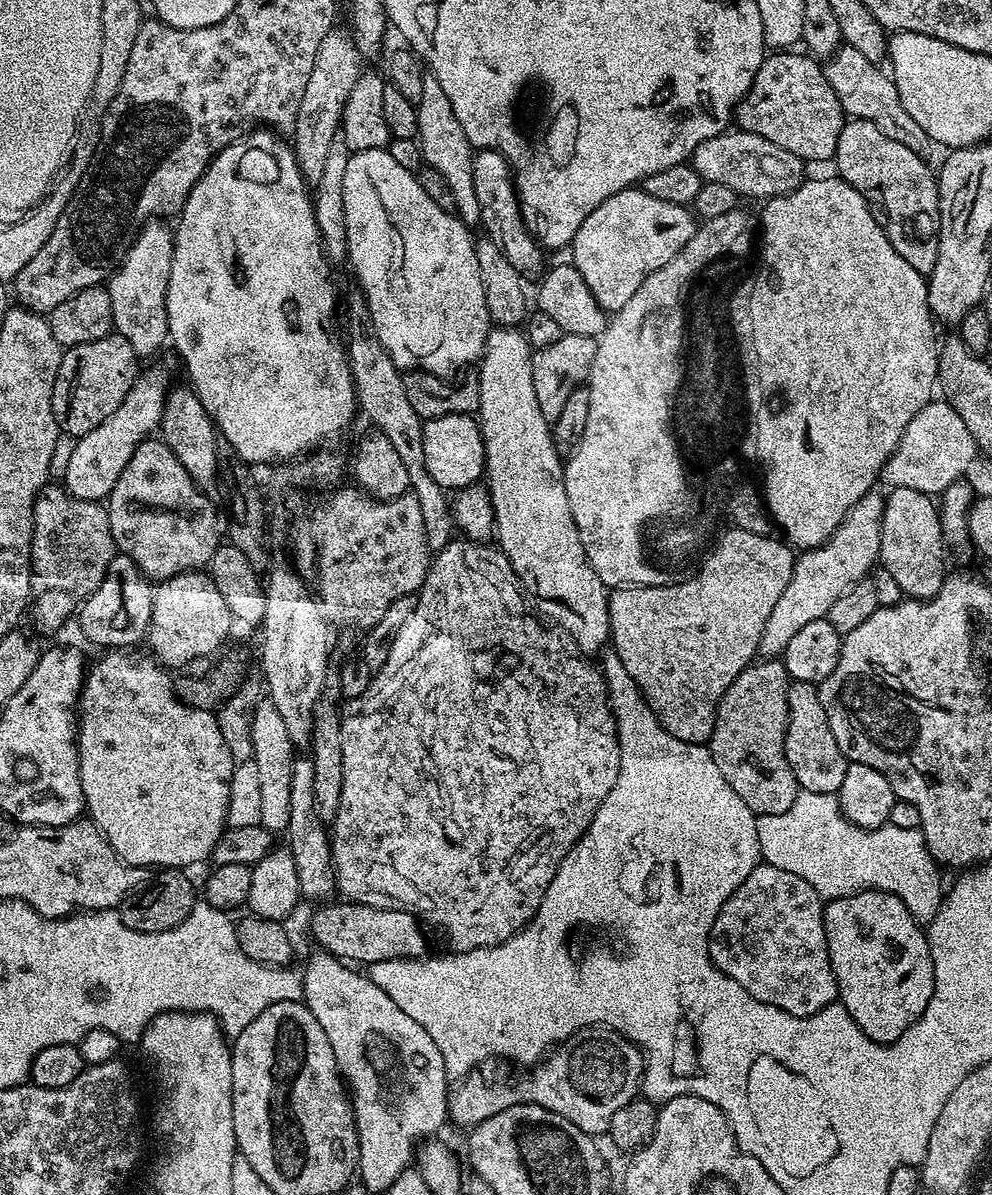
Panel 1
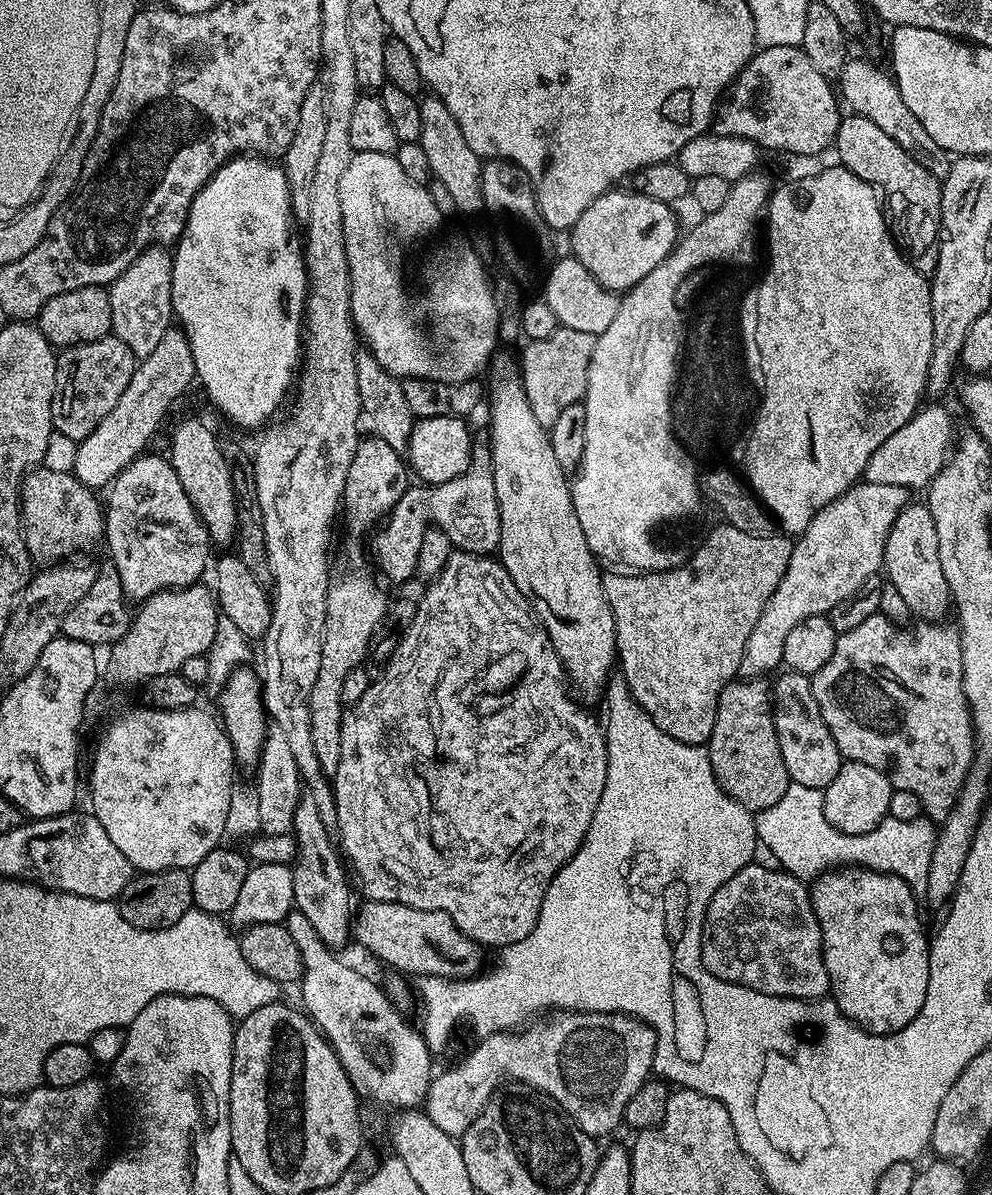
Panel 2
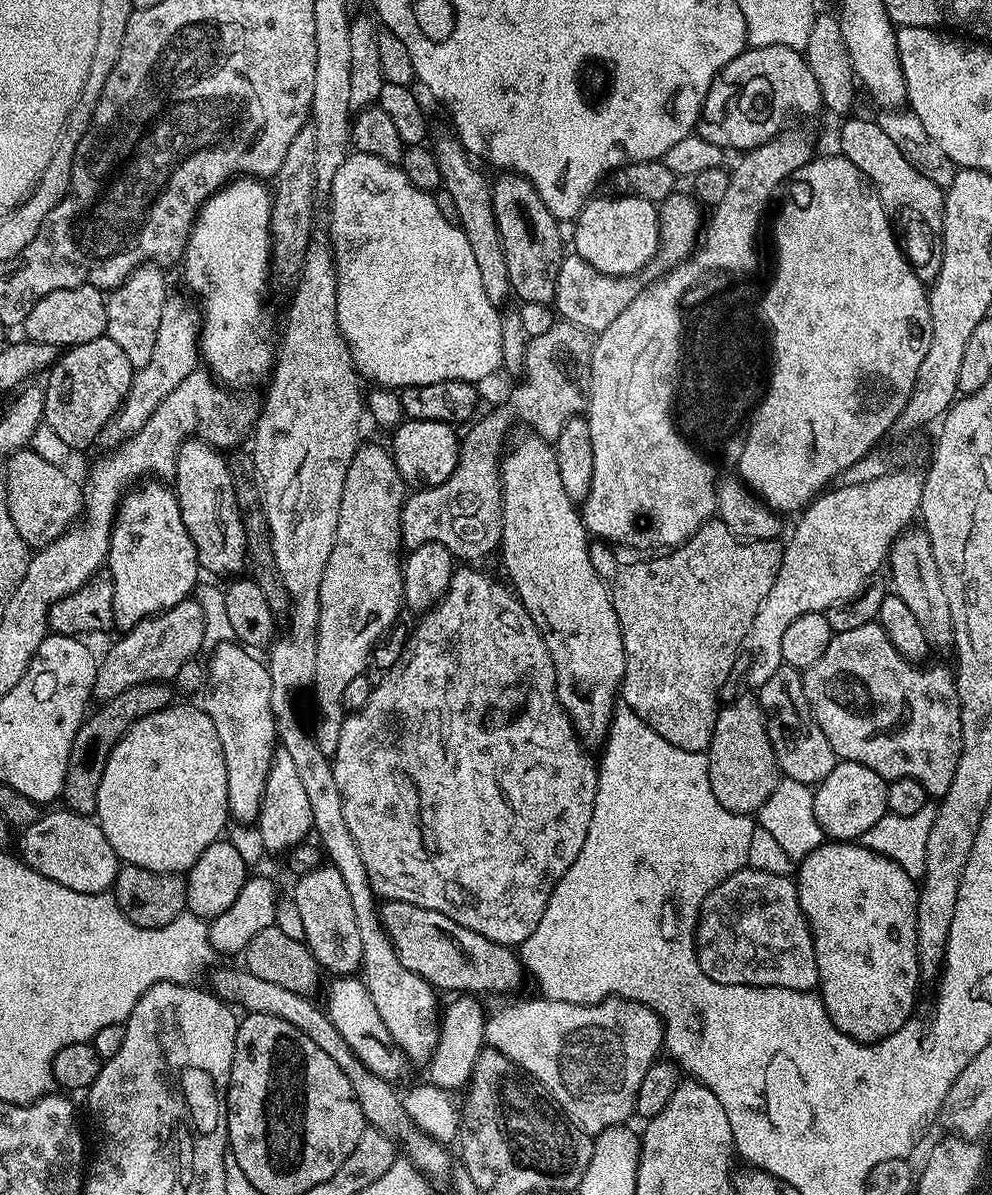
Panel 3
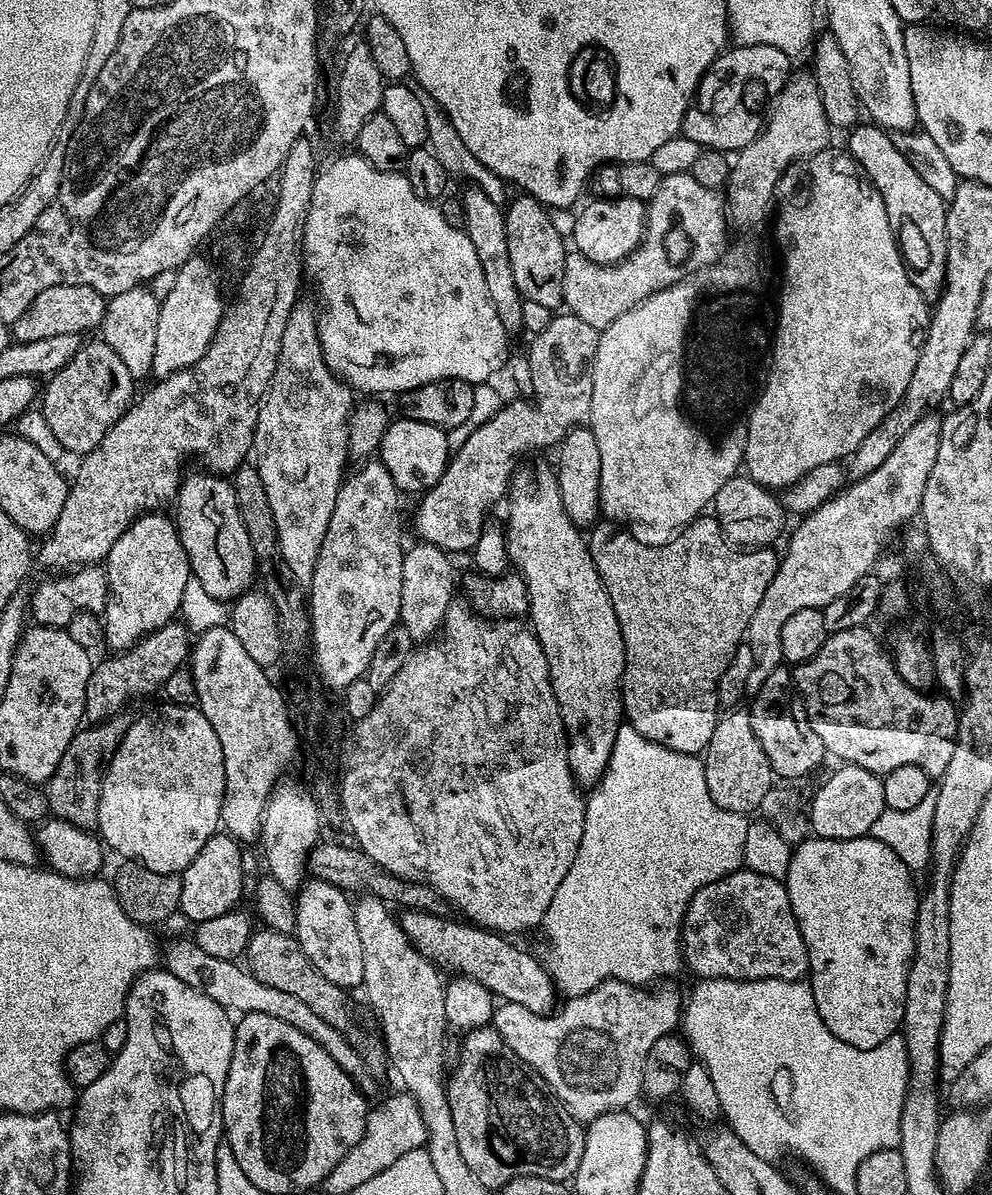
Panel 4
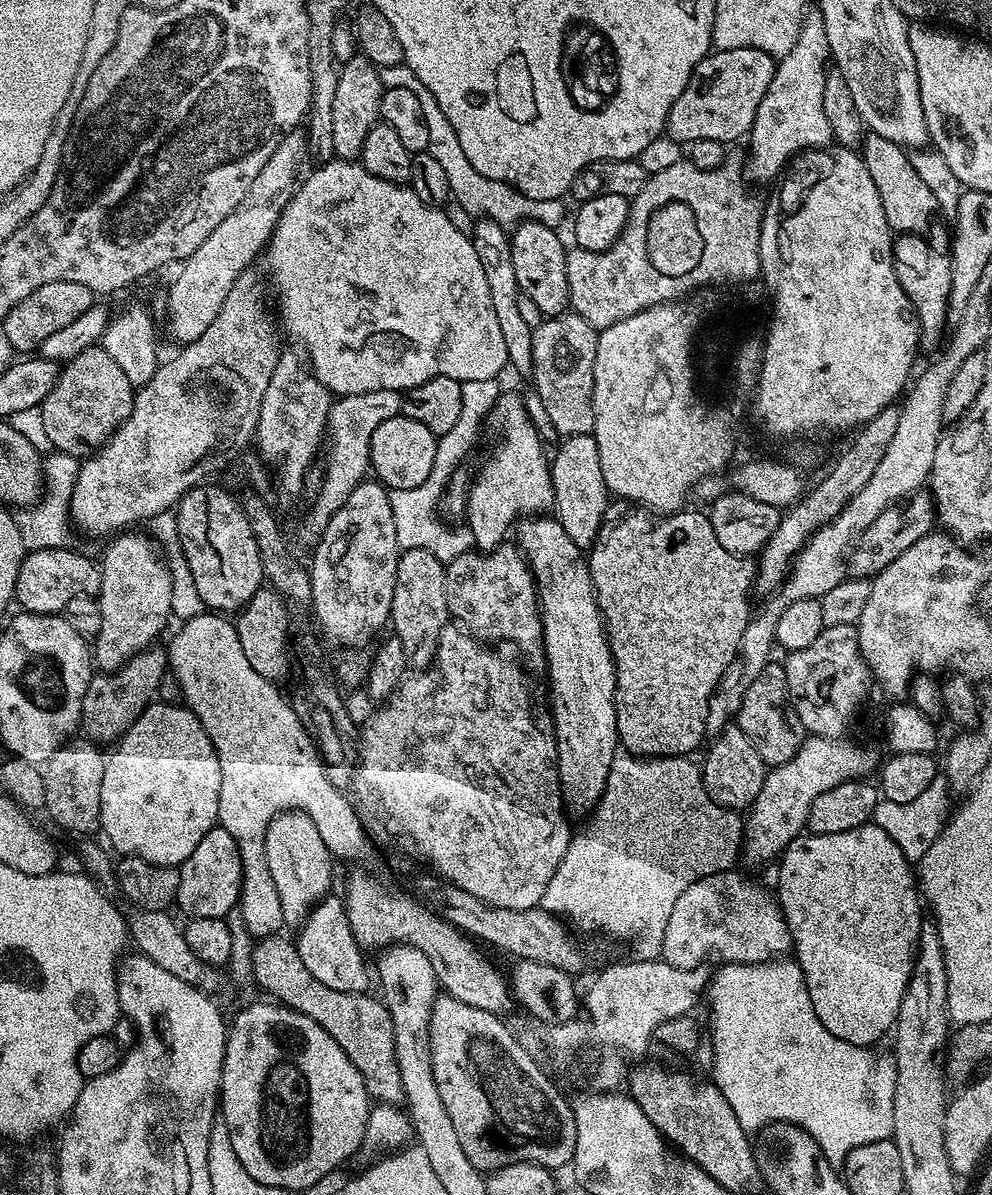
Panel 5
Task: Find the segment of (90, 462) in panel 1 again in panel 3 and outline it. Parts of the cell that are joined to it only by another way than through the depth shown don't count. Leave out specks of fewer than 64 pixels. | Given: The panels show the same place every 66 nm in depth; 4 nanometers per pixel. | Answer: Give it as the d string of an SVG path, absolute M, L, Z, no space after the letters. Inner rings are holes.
M169 295L166 306L162 306L162 323L158 325L158 339L154 341L154 355L150 357L150 362L146 362L146 366L133 371L130 390L126 394L124 403L120 405L120 410L112 417L112 421L100 432L101 445L123 444L129 436L142 430L146 418L150 418L150 414L158 410L158 402L162 402L162 398L166 398L166 394L170 394L174 386L180 385L183 380L190 378L192 372L197 371L202 360L200 355L201 314L199 307L187 295L184 296Z

